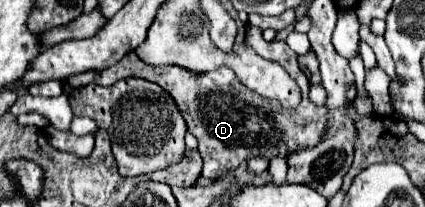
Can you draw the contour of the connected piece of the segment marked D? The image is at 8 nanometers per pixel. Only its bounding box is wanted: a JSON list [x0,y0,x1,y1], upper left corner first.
[68,39,328,179]

